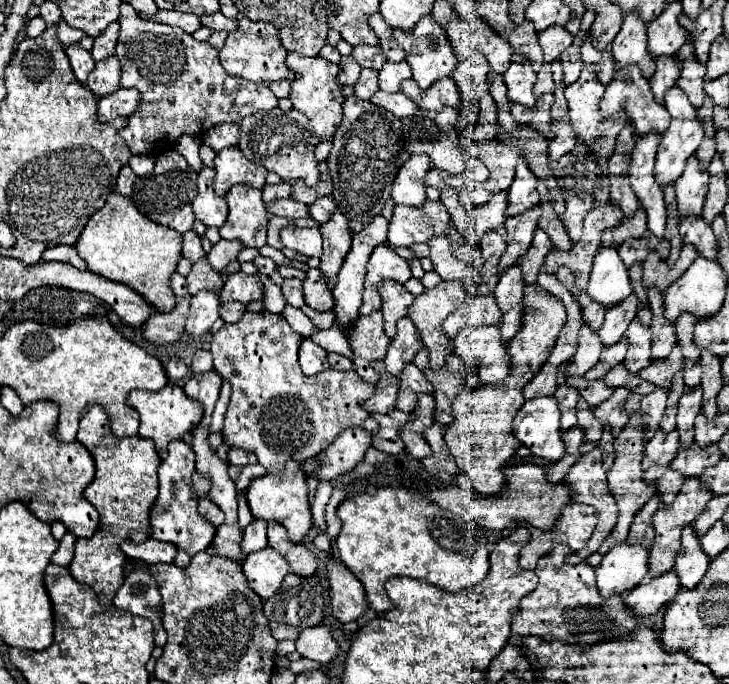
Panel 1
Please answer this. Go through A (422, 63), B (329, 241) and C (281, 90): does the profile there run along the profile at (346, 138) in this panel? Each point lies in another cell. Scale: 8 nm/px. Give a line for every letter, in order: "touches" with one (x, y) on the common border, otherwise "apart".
A: apart
B: touches (347, 220)
C: apart

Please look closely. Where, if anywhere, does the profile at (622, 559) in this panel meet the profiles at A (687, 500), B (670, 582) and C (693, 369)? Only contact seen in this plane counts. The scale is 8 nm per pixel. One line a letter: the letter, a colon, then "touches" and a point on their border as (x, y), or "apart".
A: touches (648, 562)
B: touches (636, 586)
C: apart

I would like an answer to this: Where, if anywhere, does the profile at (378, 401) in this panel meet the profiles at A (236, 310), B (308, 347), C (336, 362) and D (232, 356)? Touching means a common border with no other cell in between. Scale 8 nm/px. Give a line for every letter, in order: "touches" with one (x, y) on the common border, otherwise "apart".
A: apart
B: apart
C: apart
D: touches (368, 398)

